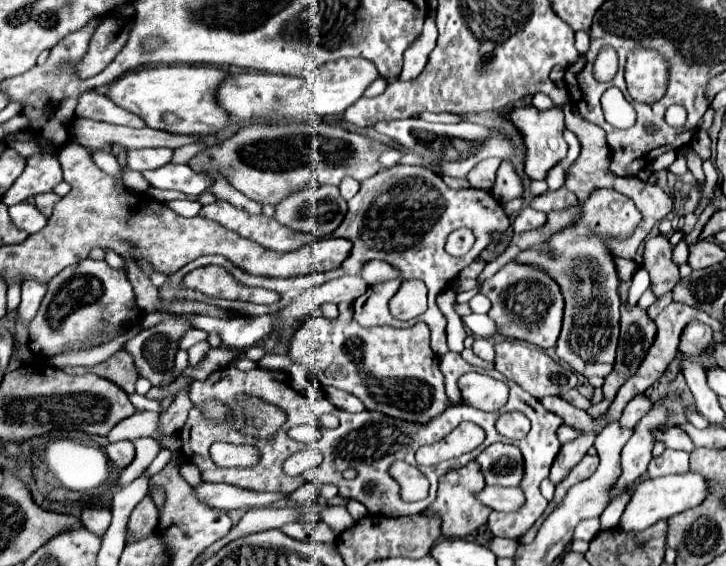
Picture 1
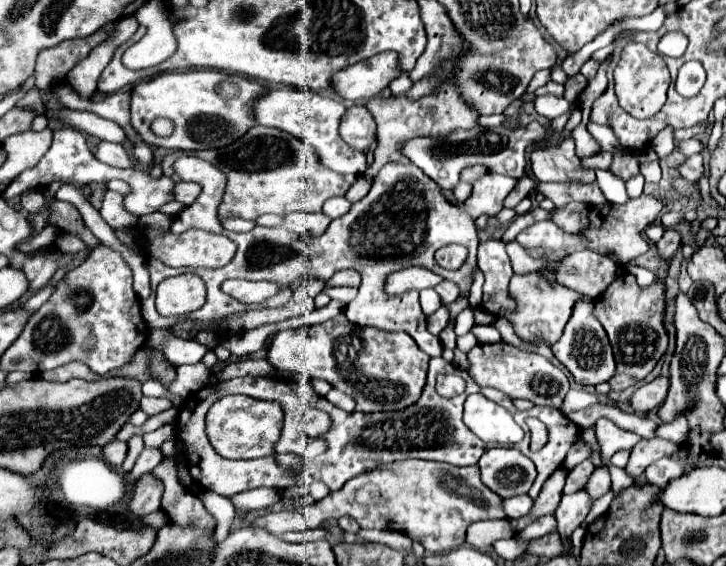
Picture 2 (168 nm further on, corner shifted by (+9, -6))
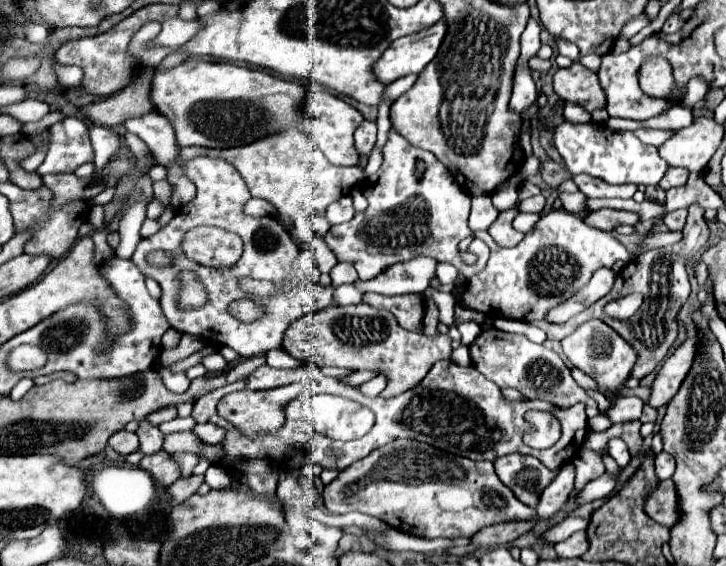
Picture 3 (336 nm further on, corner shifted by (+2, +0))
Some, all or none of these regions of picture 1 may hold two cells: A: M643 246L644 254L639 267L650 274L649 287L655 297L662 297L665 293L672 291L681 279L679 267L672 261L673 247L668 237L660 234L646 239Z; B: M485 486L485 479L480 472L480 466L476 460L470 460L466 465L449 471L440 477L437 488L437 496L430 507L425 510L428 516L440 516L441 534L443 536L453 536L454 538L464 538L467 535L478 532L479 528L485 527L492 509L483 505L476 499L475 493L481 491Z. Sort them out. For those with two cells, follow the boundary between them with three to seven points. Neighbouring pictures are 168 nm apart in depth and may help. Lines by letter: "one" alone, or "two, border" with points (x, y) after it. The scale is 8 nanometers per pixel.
A: one
B: one

